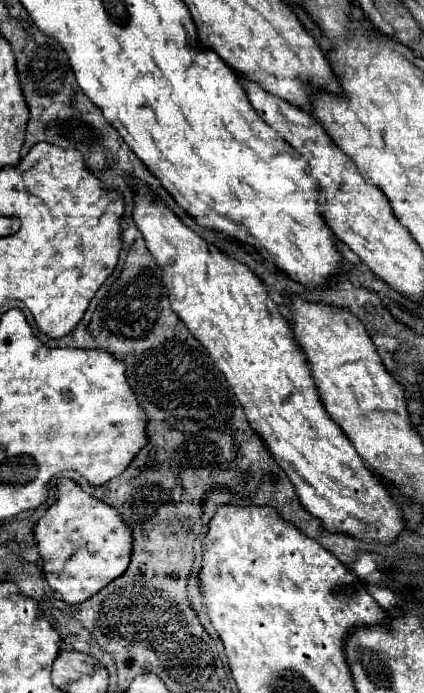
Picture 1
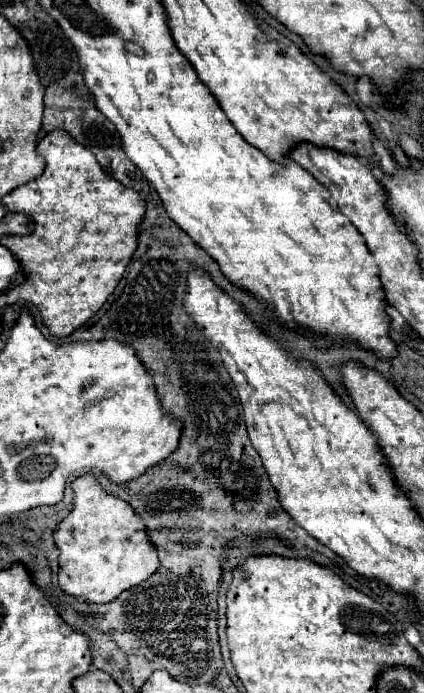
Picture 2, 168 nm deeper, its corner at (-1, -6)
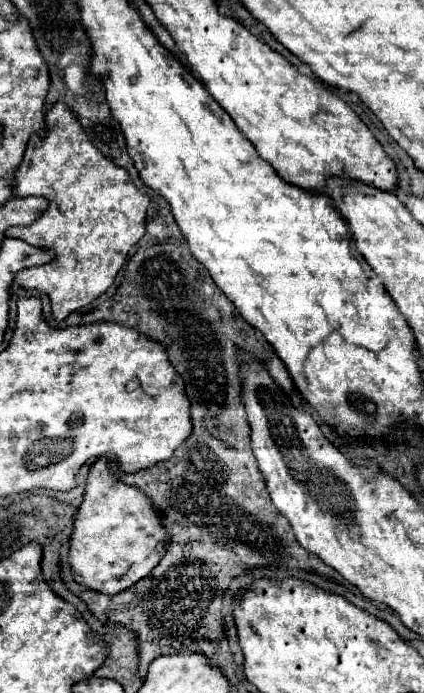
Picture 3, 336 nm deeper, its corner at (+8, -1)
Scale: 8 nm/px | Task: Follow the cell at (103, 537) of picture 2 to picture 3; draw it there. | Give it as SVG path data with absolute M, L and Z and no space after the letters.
M102 457L98 459L88 475L86 483L86 493L84 493L84 503L78 509L76 521L74 521L74 531L72 531L72 541L70 541L70 565L76 577L76 583L104 593L104 595L114 595L130 589L134 583L140 579L148 577L150 571L160 563L164 557L164 545L168 547L170 543L170 533L166 531L162 523L162 513L154 503L150 503L150 497L142 493L140 489L132 485L124 485L114 477L110 471L110 459Z

